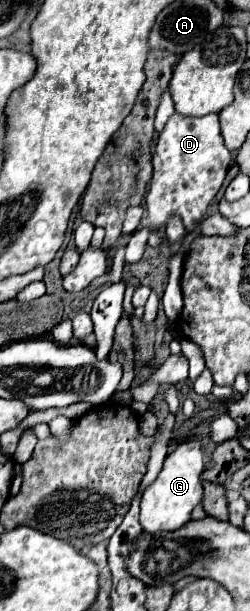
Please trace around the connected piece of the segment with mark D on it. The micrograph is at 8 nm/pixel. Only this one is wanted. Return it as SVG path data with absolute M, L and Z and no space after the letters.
M174 112L158 136L152 164L154 174L146 194L148 226L162 230L170 216L180 216L184 226L192 230L204 218L232 164L232 154L222 140L218 114L192 118Z

